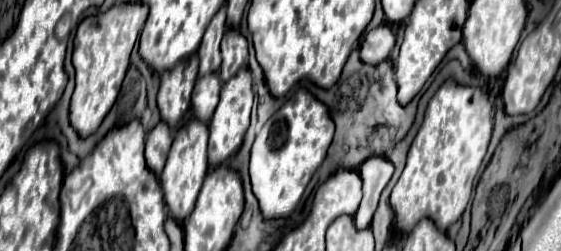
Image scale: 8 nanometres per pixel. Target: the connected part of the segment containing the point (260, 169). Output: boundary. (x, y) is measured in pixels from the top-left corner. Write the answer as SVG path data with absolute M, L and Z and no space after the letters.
M308 90L294 92L294 102L286 102L260 130L250 152L252 192L260 204L264 220L288 218L298 206L310 178L326 158L334 136L334 122L328 110Z

